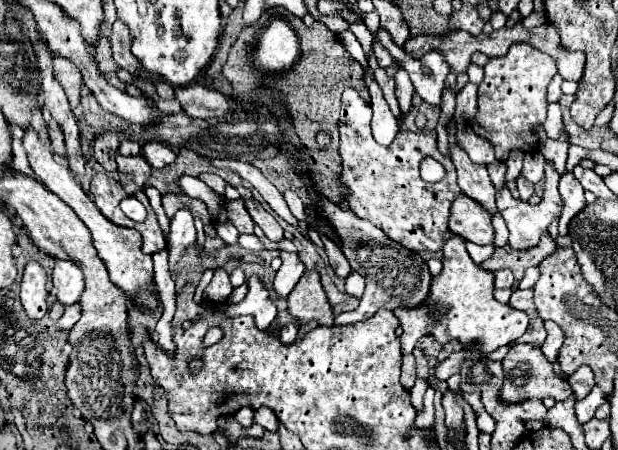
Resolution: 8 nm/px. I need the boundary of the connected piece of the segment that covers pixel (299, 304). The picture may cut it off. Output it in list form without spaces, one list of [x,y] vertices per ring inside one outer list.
[[[316,270],[304,272],[294,290],[288,296],[288,312],[300,322],[306,324],[316,320],[319,325],[333,326],[334,314],[328,304],[326,292],[320,284],[320,276]]]

